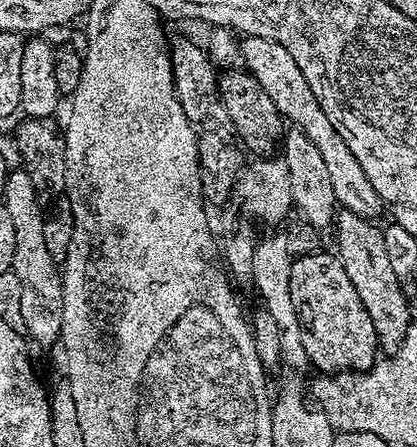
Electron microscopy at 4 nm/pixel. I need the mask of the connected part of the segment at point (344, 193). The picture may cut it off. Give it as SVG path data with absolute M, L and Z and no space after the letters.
M243 36L240 48L245 72L252 73L256 83L264 87L268 99L276 103L276 111L280 111L282 118L293 128L304 131L304 135L308 135L308 139L320 151L320 156L328 167L328 176L332 178L335 202L345 212L360 215L366 221L378 219L384 208L381 195L376 191L376 187L372 187L372 183L368 183L368 175L364 175L364 167L356 163L356 155L348 151L348 143L340 139L336 127L332 127L328 115L324 115L324 109L320 107L320 103L316 103L316 95L312 95L312 87L308 87L308 79L304 79L296 59L292 59L292 55L288 55L288 51L280 47L280 43L272 43L272 39L263 37Z

